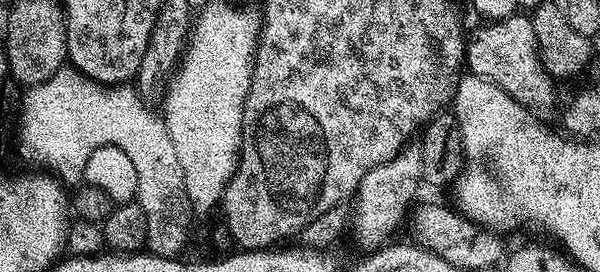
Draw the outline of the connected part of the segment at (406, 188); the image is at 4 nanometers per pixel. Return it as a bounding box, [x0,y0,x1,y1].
[352,146,422,250]

